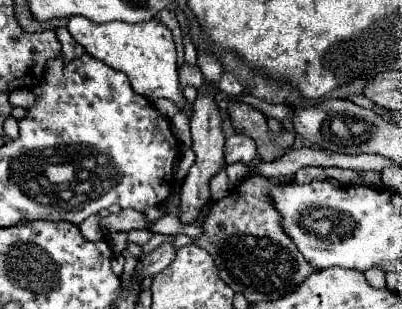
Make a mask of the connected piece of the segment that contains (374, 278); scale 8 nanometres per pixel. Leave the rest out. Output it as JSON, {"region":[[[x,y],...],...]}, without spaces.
{"region":[[[367,270],[365,272],[365,278],[367,278],[367,282],[371,284],[371,286],[375,286],[375,288],[383,288],[385,286],[385,272],[383,270]]]}

